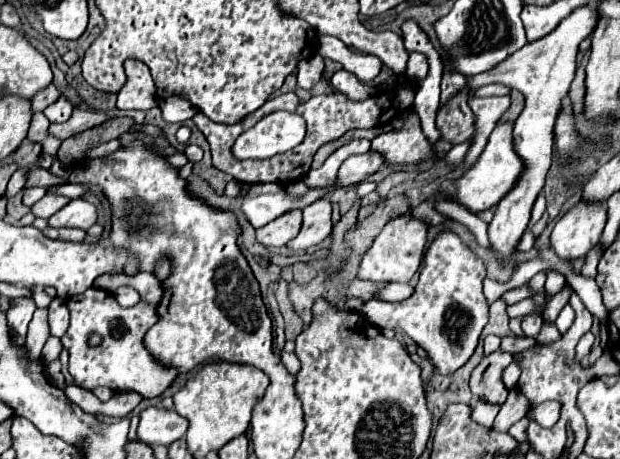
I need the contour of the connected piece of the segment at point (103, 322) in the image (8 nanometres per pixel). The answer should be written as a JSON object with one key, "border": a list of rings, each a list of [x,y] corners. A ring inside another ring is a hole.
{"border":[[[90,288],[84,294],[68,298],[68,310],[70,328],[62,338],[62,346],[68,350],[68,372],[78,386],[86,390],[108,386],[114,392],[132,390],[142,398],[156,398],[172,384],[178,370],[158,364],[158,360],[154,360],[144,346],[144,334],[158,320],[154,304],[140,300],[130,308],[122,308],[110,292],[102,288]],[[92,332],[104,338],[102,346],[88,346],[88,336]]]}

